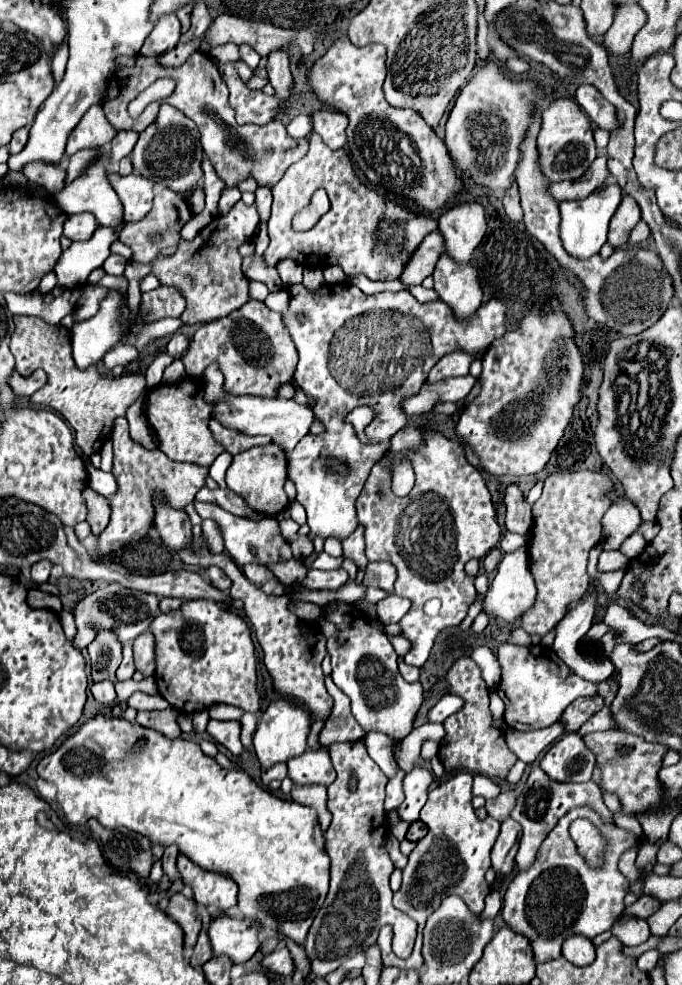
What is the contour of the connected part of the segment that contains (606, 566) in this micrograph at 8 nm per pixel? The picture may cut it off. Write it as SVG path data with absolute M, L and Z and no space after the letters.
M601 551L599 555L599 563L597 569L599 571L617 571L621 567L627 565L627 557L623 557L619 551Z

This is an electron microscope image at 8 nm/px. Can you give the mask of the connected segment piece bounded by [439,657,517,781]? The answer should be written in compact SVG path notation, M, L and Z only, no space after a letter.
M463 657L449 669L445 679L449 683L449 693L459 693L465 699L465 707L443 723L447 735L439 745L439 759L443 761L445 771L483 773L491 779L495 777L497 781L503 781L517 757L509 751L503 731L491 727L493 715L489 709L489 687L481 677L479 665L471 657Z

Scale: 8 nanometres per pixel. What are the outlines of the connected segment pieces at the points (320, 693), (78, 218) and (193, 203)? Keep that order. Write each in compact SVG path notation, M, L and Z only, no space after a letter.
M193 527L193 547L187 547L179 551L179 557L185 565L195 565L201 569L207 569L209 565L219 567L229 579L231 579L231 597L245 603L245 615L255 627L255 637L265 653L265 667L269 669L269 675L273 677L273 685L279 693L293 697L297 703L305 705L315 719L325 719L331 713L333 699L325 689L325 675L321 671L321 661L327 655L325 651L325 637L321 635L317 625L309 625L309 633L301 635L301 621L289 611L289 599L273 597L263 591L259 591L257 585L253 585L241 569L233 563L233 559L227 553L211 555L205 551L201 543L201 527Z
M71 215L63 227L63 235L67 235L73 241L87 241L95 233L97 223L93 215Z
M203 189L195 191L195 195L189 201L189 207L191 207L193 215L199 215L203 211L203 207L205 207L205 193L203 193Z

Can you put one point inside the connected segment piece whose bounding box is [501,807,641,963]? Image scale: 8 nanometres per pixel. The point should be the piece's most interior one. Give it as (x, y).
(559, 895)

